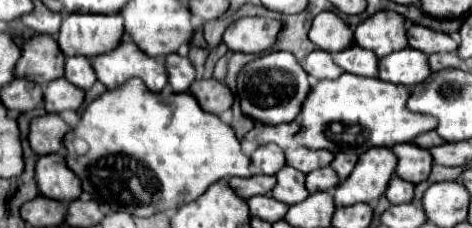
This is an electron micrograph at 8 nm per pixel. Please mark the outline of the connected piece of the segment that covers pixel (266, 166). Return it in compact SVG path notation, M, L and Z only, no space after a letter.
M265 144L251 154L251 164L257 166L261 174L277 174L277 170L285 166L285 154L279 146Z

